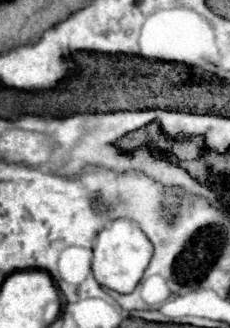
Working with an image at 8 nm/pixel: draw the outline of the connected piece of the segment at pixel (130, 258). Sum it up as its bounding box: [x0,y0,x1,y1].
[92,219,152,293]

